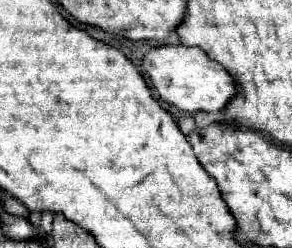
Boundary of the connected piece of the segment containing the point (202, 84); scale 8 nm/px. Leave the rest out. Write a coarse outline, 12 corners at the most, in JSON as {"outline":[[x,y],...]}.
{"outline":[[201,48],[143,56],[159,98],[181,112],[221,112],[235,80]]}

